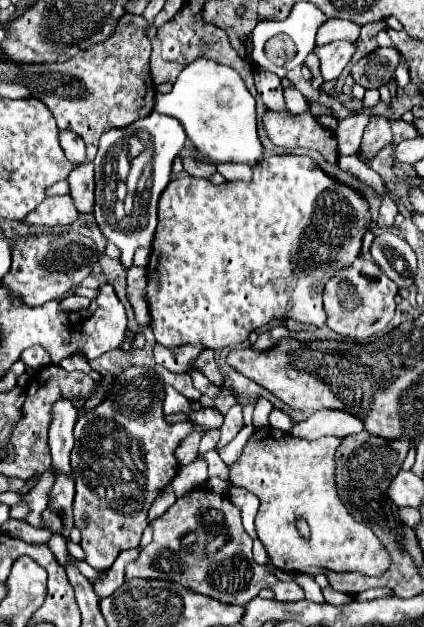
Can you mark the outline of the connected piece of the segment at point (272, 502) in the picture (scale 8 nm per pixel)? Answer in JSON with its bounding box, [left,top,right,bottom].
[227,426,391,576]

